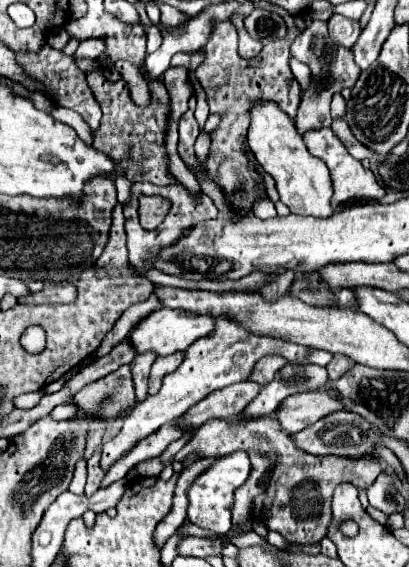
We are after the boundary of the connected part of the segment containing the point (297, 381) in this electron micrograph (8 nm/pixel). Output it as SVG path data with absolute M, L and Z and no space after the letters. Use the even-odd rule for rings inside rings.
M288 364L282 368L276 378L260 390L260 394L250 402L250 406L244 408L242 416L246 418L260 418L260 416L270 416L276 406L288 398L290 394L298 394L304 390L316 390L324 382L328 382L326 368L322 366L298 366L298 364Z

